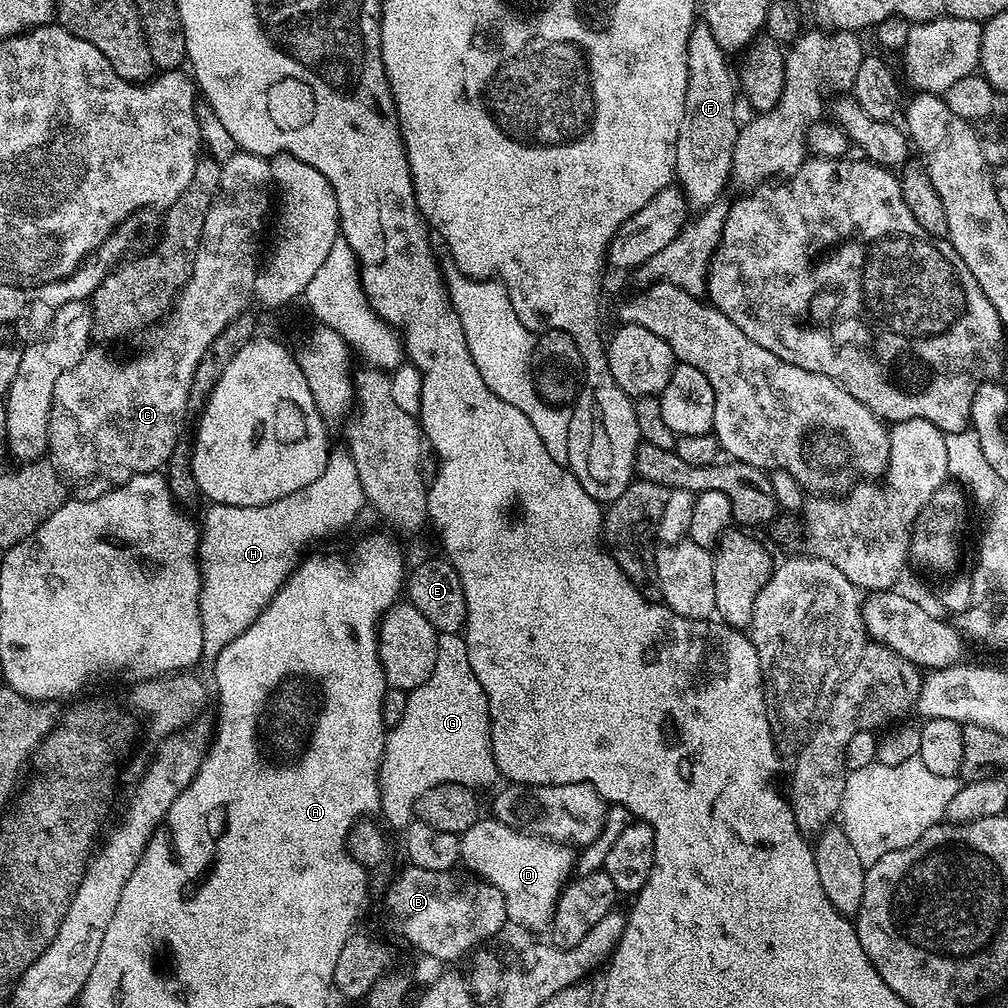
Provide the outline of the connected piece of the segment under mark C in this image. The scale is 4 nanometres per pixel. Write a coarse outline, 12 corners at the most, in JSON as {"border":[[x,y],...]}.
{"border":[[220,165],[145,352],[54,385],[51,463],[123,482],[182,438],[206,346],[249,307],[272,165]]}

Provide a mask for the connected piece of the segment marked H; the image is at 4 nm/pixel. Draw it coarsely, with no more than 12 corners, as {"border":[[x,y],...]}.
{"border":[[358,466],[200,534],[203,659],[262,614],[315,540],[366,508]]}

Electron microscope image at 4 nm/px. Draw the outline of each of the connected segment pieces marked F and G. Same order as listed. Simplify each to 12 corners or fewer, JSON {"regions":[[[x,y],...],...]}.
{"regions":[[[692,26],[675,179],[687,207],[725,195],[738,80]],[[460,632],[387,729],[383,823],[434,786],[498,780],[488,699]]]}

